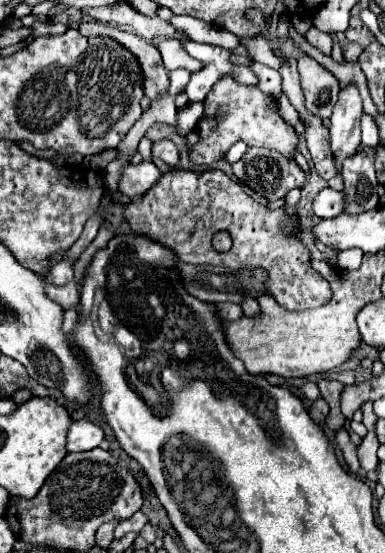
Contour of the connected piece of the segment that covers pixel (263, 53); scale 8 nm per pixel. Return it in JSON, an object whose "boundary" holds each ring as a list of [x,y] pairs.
{"boundary":[[[254,36],[254,38],[248,38],[248,40],[242,40],[242,44],[246,46],[246,50],[248,50],[248,56],[252,58],[252,60],[256,60],[256,62],[262,62],[262,64],[266,64],[266,66],[270,66],[270,68],[274,68],[274,70],[280,70],[284,64],[284,60],[280,60],[280,58],[276,58],[272,52],[270,52],[270,48],[268,48],[268,44],[264,44],[264,38],[258,38],[258,36]]]}

